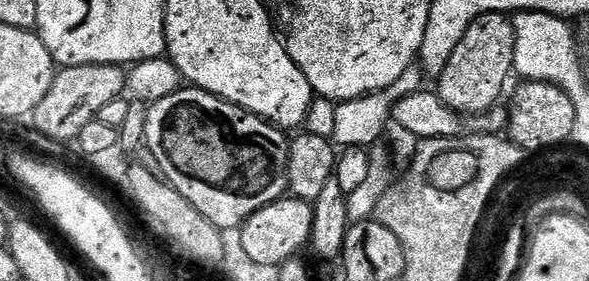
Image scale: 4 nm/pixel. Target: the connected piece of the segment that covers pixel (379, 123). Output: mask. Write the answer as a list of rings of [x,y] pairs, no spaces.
[[[412,67],[405,71],[405,75],[401,75],[401,79],[397,79],[397,83],[393,83],[376,93],[371,93],[368,97],[358,97],[352,101],[340,101],[334,106],[335,114],[331,117],[331,132],[329,132],[334,144],[339,147],[370,147],[367,154],[369,159],[368,177],[353,192],[346,194],[348,215],[352,222],[374,218],[377,203],[381,203],[381,199],[391,188],[393,184],[391,153],[383,145],[372,147],[371,144],[386,131],[387,125],[389,126],[391,108],[401,99],[420,92],[424,88],[423,81],[425,82],[423,70]]]

